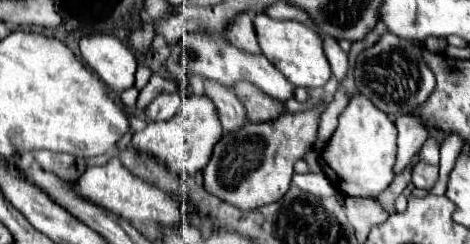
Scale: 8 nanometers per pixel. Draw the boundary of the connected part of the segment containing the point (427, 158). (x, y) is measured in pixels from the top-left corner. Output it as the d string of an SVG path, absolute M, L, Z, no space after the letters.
M428 139L424 145L426 145L426 147L420 149L418 159L424 161L424 163L430 163L430 165L438 165L438 145L436 145L436 141L434 141L434 139L432 139L432 141Z

